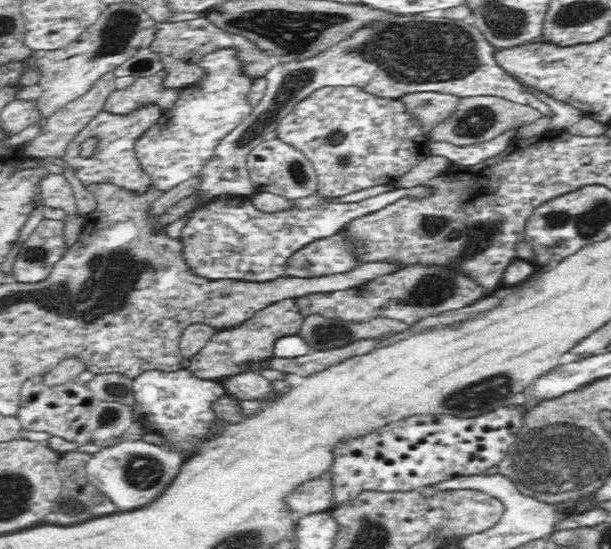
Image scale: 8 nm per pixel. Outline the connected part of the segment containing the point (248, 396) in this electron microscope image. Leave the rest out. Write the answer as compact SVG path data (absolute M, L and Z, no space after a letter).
M242 372L242 374L230 374L218 380L218 384L226 390L228 396L240 398L240 400L256 400L256 398L268 398L270 396L270 380L266 380L260 372Z

